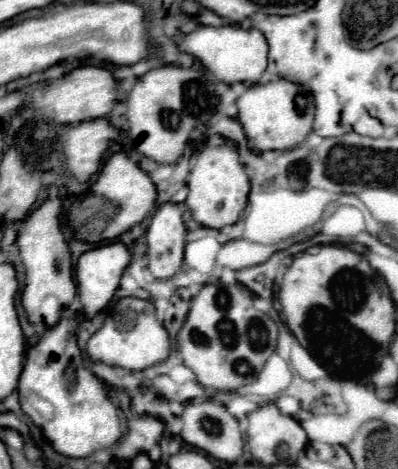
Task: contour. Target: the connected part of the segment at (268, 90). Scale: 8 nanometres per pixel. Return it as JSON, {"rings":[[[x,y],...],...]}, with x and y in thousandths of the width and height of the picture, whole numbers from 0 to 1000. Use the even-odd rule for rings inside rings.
{"rings":[[[714,168],[638,181],[598,211],[598,228],[603,228],[598,254],[618,279],[628,313],[643,322],[688,322],[688,318],[709,322],[749,313],[769,301],[774,284],[784,279],[789,258],[784,203],[754,181],[739,181]]]}

